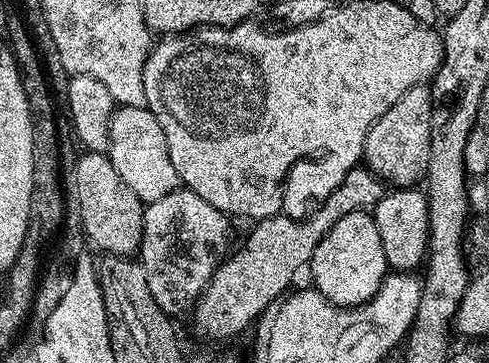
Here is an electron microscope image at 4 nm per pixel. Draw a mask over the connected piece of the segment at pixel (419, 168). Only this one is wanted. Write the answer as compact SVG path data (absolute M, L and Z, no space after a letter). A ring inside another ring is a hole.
M429 86L413 87L370 127L362 147L364 163L379 179L395 188L421 184L428 169L428 149L432 129L432 97Z

